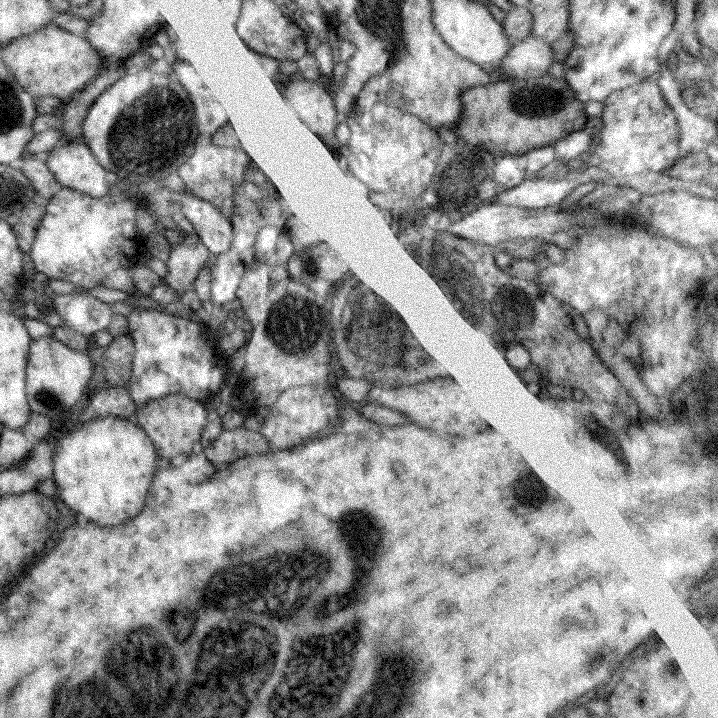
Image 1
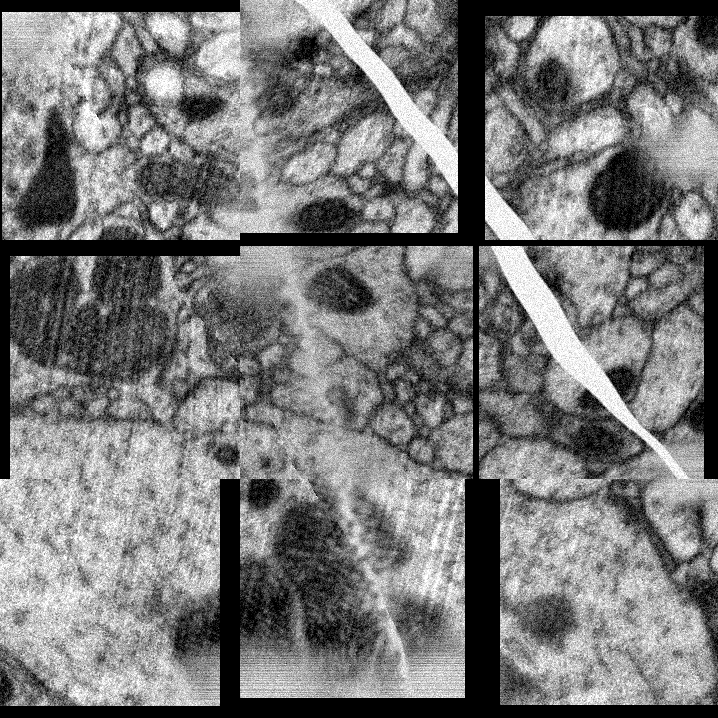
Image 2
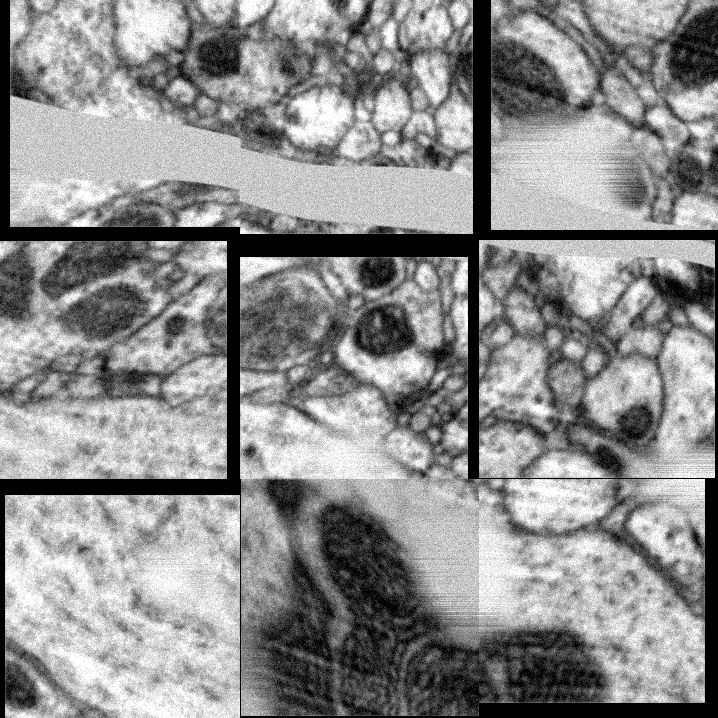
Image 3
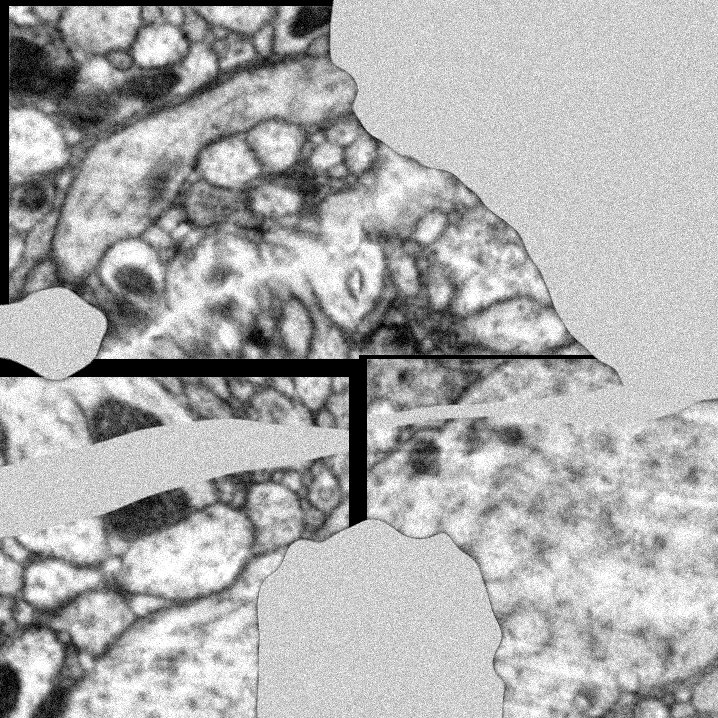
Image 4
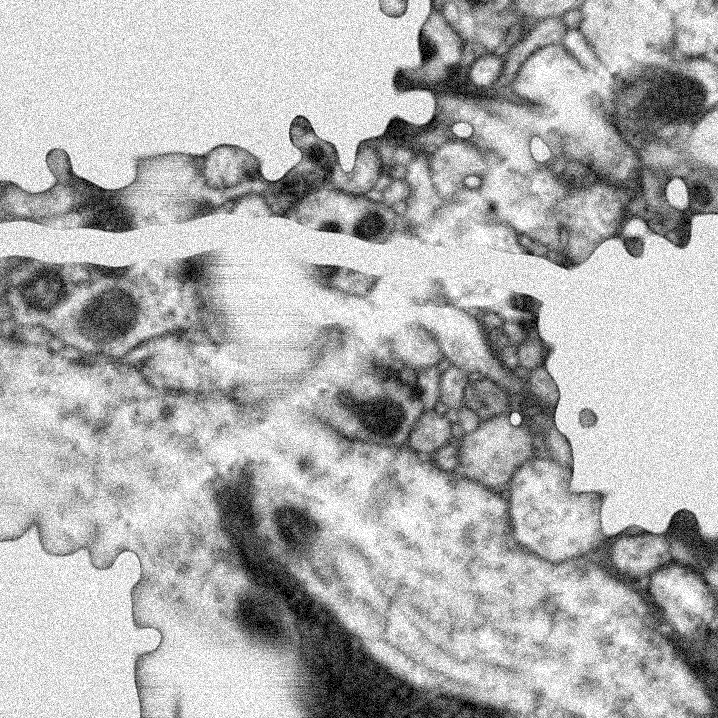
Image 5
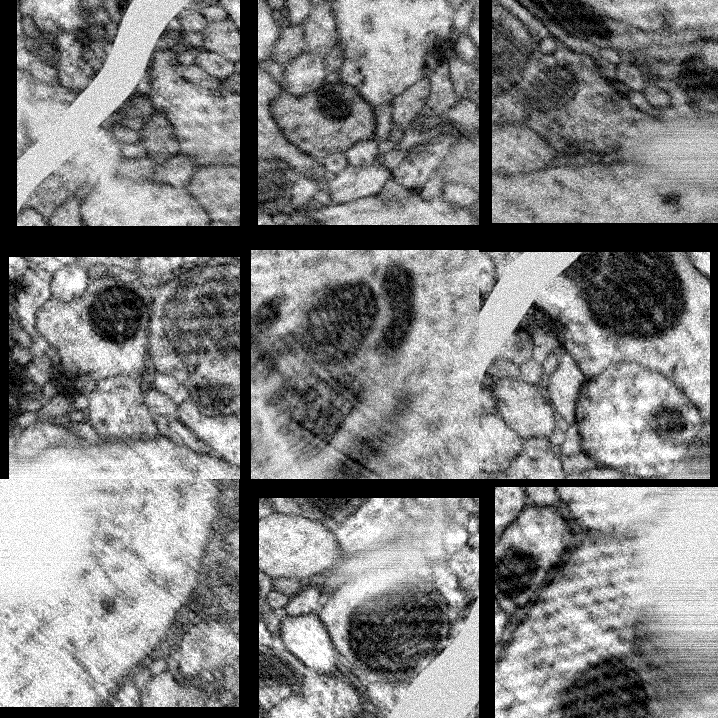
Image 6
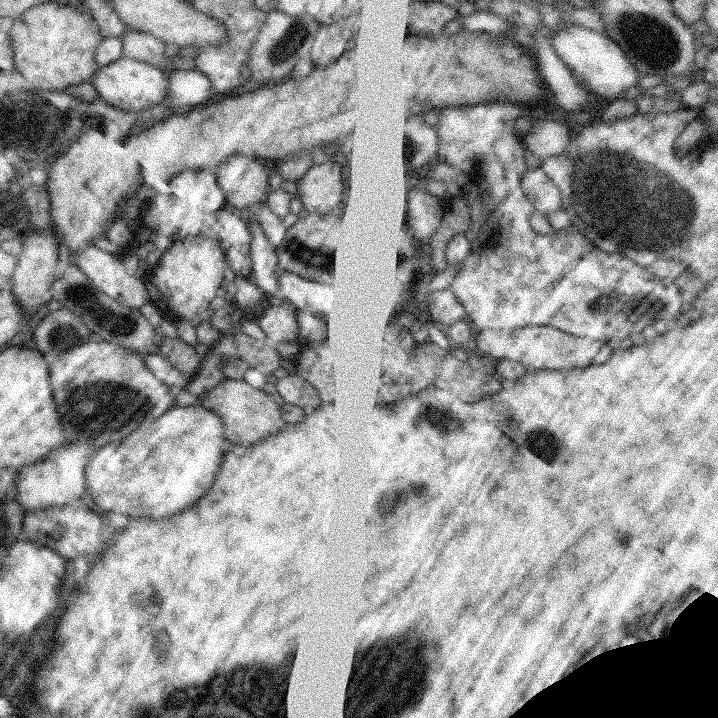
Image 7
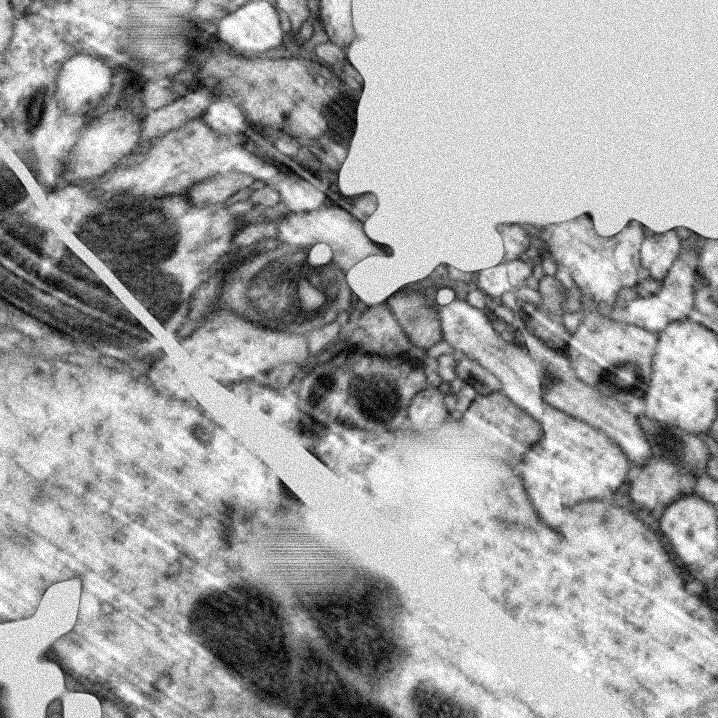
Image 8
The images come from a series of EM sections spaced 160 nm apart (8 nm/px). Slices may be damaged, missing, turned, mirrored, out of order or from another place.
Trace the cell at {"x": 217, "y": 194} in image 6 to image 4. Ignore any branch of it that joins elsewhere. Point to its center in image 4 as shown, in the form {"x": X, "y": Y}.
{"x": 279, "y": 524}

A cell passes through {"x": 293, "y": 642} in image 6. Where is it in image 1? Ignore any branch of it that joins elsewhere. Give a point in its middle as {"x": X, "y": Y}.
{"x": 69, "y": 162}

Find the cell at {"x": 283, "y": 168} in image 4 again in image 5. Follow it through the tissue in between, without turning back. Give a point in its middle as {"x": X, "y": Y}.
{"x": 457, "y": 165}

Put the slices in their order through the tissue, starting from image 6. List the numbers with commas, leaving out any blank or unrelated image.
6, 1, 3, 2, 8, 5, 7, 4

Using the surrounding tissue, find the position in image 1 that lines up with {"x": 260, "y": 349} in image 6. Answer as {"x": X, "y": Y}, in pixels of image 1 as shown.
{"x": 192, "y": 584}

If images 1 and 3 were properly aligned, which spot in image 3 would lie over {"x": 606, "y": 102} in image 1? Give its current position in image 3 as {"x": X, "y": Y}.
{"x": 162, "y": 58}

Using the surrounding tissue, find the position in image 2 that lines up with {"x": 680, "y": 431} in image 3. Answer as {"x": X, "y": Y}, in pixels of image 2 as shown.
{"x": 670, "y": 394}

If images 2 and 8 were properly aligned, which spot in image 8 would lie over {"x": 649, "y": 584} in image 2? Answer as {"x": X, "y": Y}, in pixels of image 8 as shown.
{"x": 686, "y": 597}

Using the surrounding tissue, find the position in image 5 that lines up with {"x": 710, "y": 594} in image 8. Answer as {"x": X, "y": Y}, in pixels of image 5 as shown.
{"x": 704, "y": 636}

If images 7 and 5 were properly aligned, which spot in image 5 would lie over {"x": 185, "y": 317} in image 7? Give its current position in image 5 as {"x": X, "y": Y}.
{"x": 524, "y": 342}

